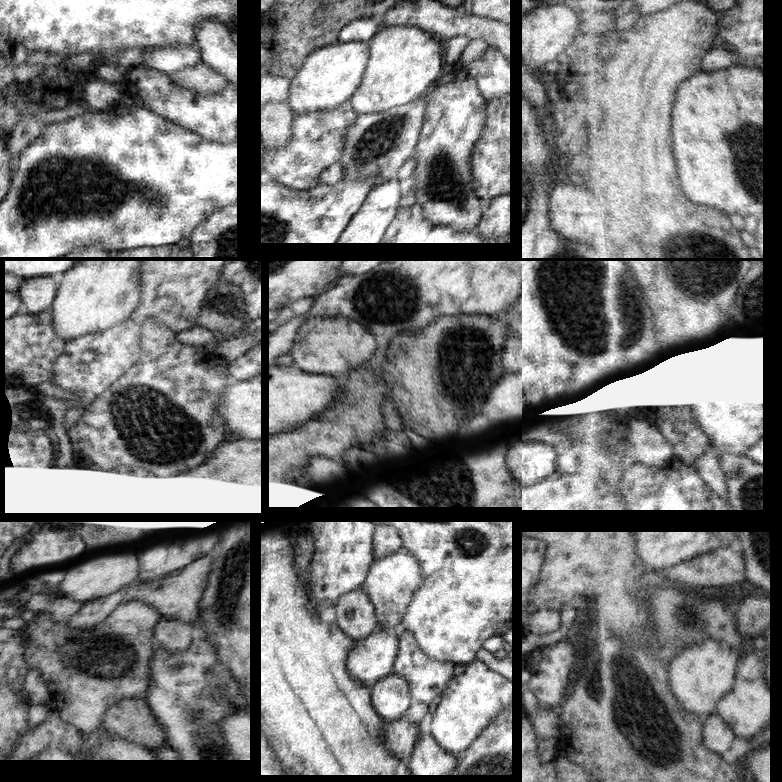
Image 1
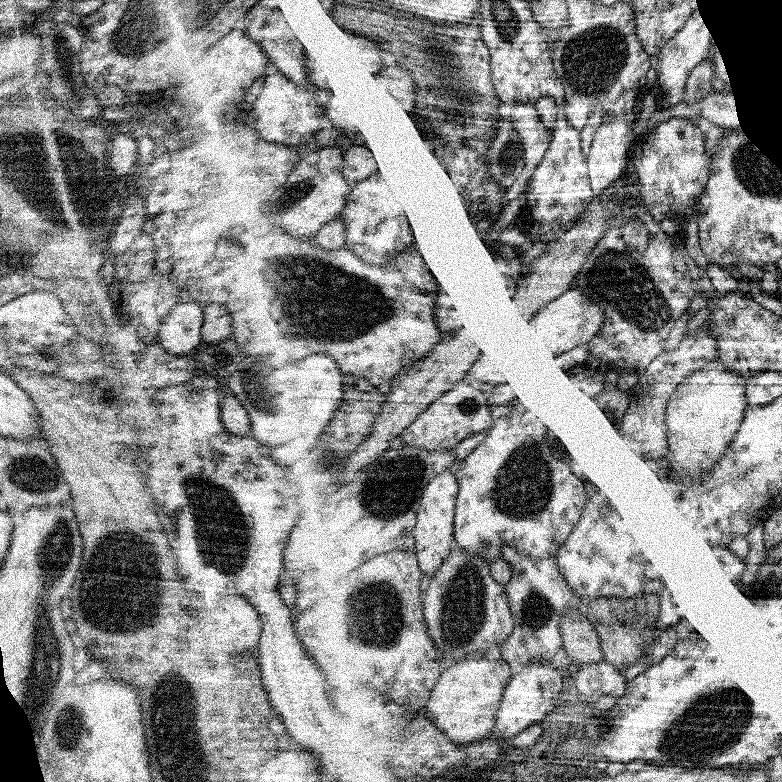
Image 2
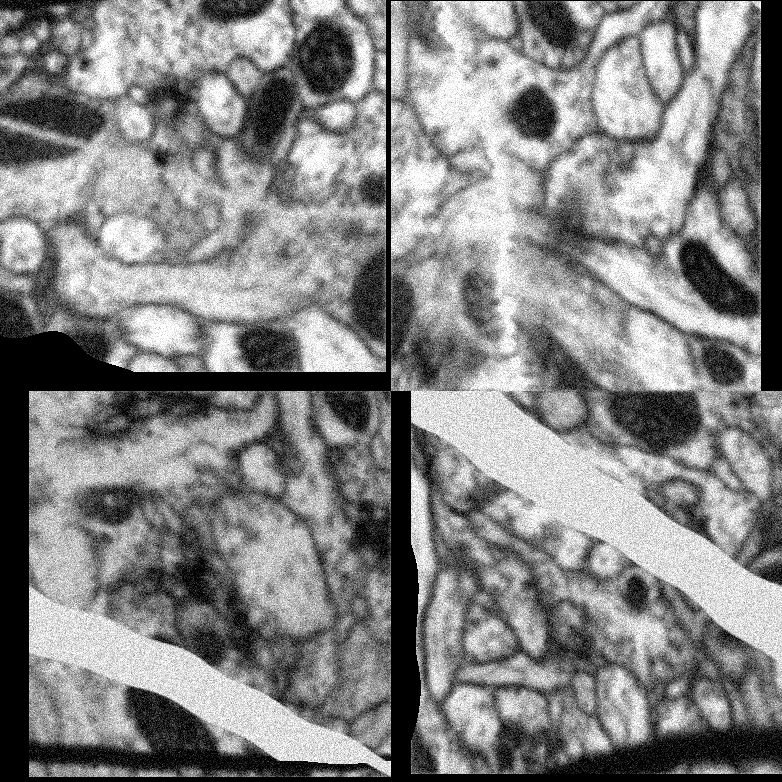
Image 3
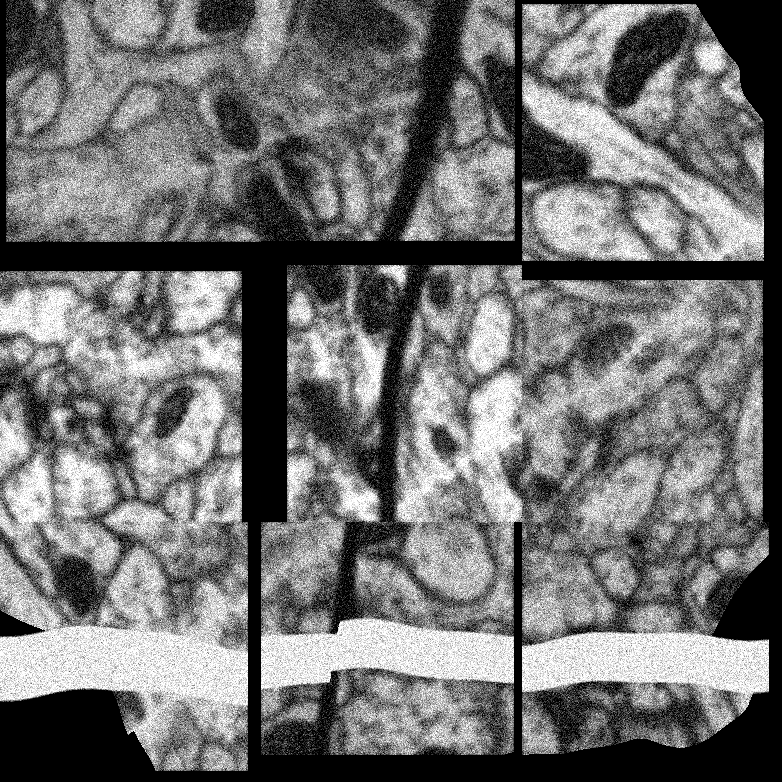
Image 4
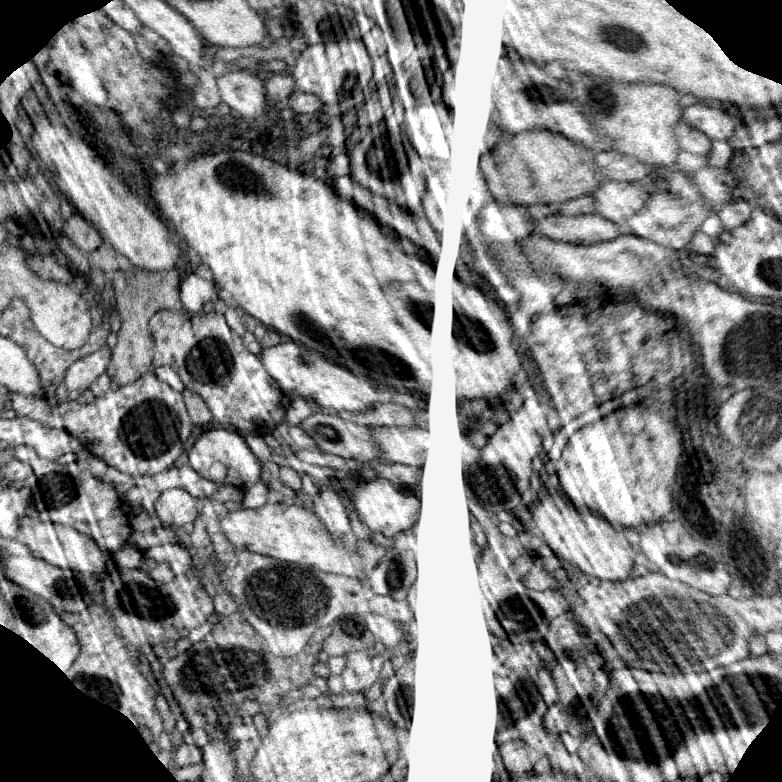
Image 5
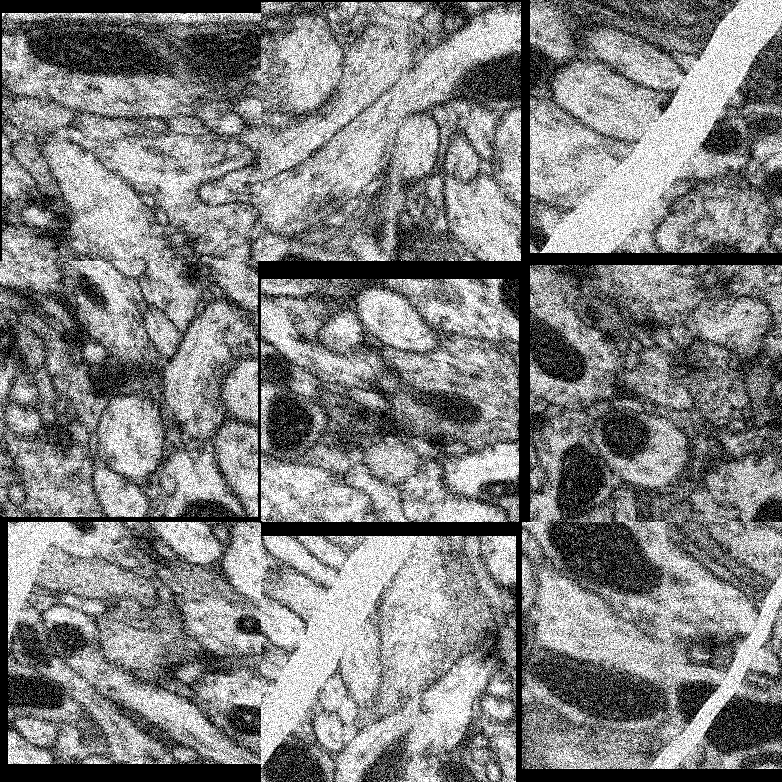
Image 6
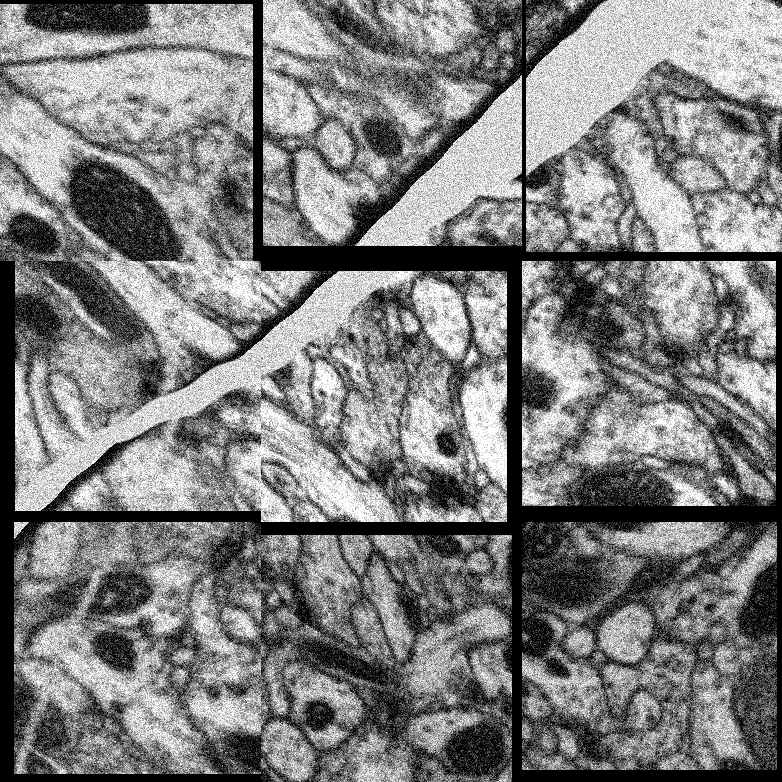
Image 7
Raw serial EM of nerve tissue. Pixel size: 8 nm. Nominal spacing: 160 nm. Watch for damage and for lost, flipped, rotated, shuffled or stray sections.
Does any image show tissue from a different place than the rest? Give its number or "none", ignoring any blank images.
5

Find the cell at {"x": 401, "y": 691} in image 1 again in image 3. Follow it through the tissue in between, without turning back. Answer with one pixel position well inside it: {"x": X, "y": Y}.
{"x": 488, "y": 635}

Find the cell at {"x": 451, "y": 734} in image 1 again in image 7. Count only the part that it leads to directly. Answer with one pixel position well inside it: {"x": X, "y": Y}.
{"x": 285, "y": 746}

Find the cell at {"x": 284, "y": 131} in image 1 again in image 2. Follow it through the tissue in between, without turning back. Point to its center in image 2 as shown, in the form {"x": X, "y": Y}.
{"x": 581, "y": 641}

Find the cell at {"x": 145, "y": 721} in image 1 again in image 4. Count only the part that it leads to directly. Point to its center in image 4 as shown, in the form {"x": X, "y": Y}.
{"x": 219, "y": 766}

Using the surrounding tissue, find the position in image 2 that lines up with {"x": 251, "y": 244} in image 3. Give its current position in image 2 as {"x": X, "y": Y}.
{"x": 108, "y": 409}

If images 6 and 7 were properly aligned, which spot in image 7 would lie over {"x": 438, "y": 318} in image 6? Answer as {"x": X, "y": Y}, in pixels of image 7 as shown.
{"x": 653, "y": 631}

